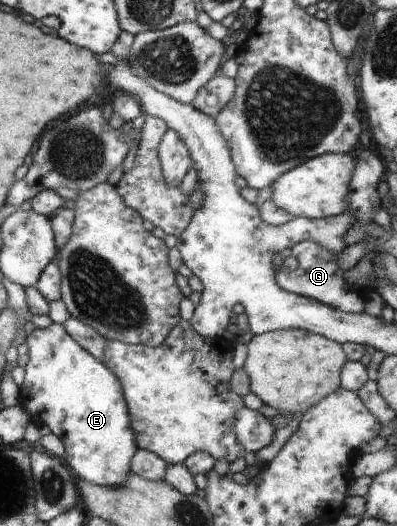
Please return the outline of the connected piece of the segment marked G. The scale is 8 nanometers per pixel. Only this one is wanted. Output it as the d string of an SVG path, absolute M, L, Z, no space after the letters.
M305 240L292 247L292 256L297 258L297 268L293 273L283 273L283 270L274 273L276 282L285 291L315 299L315 301L345 313L360 314L364 312L365 297L359 297L359 303L357 303L357 295L347 287L347 283L343 279L345 271L337 264L338 255L316 241Z

